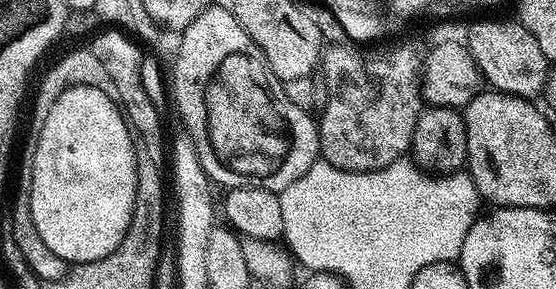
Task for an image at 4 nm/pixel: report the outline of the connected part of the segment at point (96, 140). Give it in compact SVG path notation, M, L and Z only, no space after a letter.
M68 87L65 93L61 93L61 97L57 97L57 101L54 101L52 109L49 110L44 128L41 129L40 139L37 141L36 155L32 161L31 208L33 209L33 221L37 224L37 233L41 233L45 245L49 245L49 249L53 249L53 253L57 253L57 257L61 257L68 265L98 263L101 257L113 253L113 249L121 245L129 229L135 197L135 154L131 144L131 135L127 132L124 112L101 89Z

